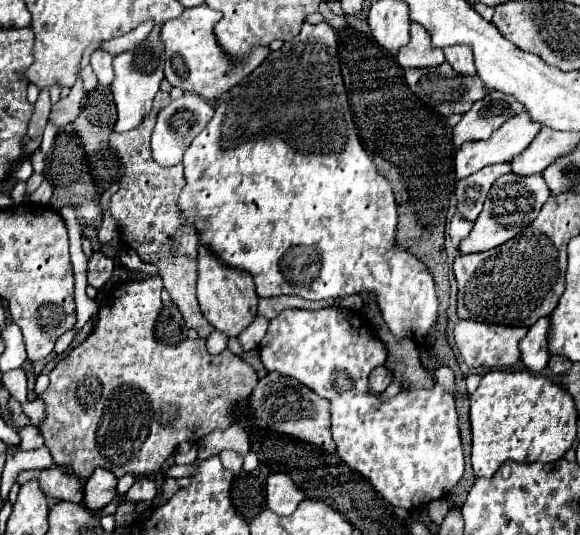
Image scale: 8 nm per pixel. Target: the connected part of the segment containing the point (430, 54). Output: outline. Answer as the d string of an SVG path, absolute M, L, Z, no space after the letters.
M412 23L412 39L404 49L400 49L396 59L404 69L438 67L446 61L444 53L436 51L436 47L432 45L430 33L418 23Z

